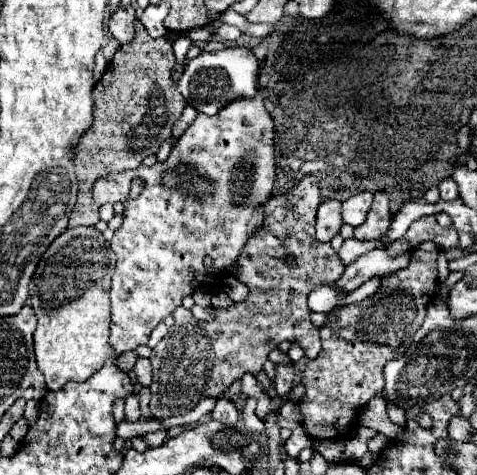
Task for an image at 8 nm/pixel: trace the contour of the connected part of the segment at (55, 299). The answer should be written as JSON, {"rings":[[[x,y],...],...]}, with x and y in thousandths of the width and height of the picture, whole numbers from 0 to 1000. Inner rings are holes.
{"rings":[[[157,478],[140,482],[103,524],[94,541],[86,541],[73,583],[65,592],[61,642],[78,663],[73,693],[73,752],[78,773],[94,789],[94,806],[103,823],[128,819],[140,802],[182,802],[199,781],[208,781],[220,756],[237,752],[237,735],[229,735],[229,680],[233,680],[233,579],[237,579],[237,528],[212,486],[199,478]]]}

